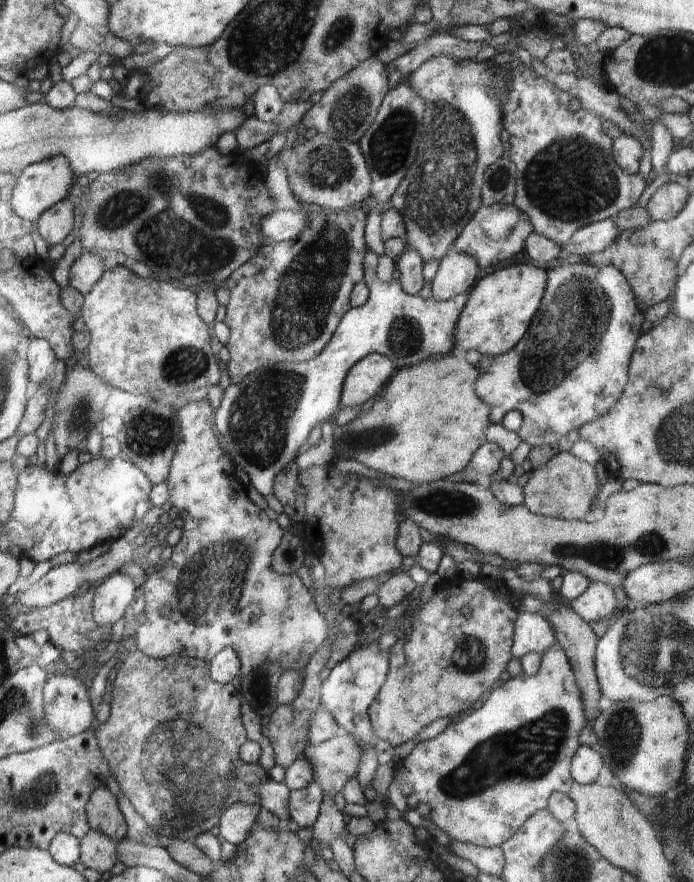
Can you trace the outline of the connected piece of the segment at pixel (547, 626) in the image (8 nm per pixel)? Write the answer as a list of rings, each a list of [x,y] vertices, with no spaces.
[[[520,612],[515,620],[512,654],[521,659],[529,652],[545,653],[555,643],[551,622],[540,613]]]

